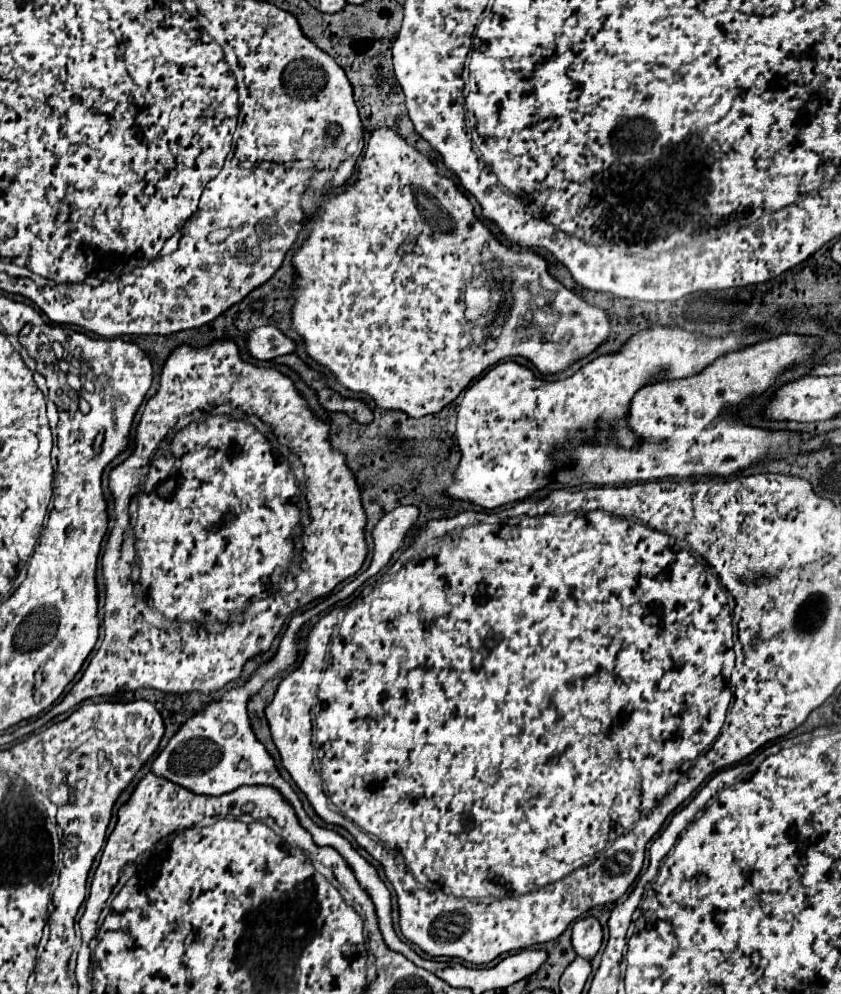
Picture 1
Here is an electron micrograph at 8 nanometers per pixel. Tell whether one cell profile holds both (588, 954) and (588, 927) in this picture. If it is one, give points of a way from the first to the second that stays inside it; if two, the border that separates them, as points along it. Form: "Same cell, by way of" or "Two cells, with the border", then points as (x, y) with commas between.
Same cell, by way of (577, 938)

